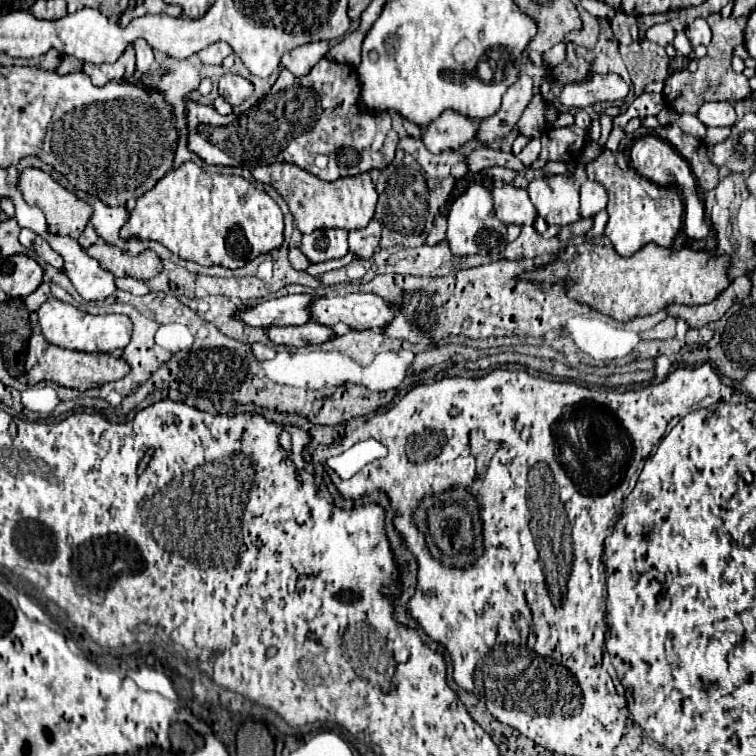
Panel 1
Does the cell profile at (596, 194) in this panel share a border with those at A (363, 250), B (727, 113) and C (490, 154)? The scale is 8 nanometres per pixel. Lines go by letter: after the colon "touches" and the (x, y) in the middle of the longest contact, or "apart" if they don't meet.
A: apart
B: apart
C: apart

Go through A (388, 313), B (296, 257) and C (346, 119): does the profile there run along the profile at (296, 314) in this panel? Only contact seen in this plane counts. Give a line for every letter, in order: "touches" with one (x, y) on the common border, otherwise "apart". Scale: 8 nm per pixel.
A: touches (311, 306)
B: apart
C: apart

